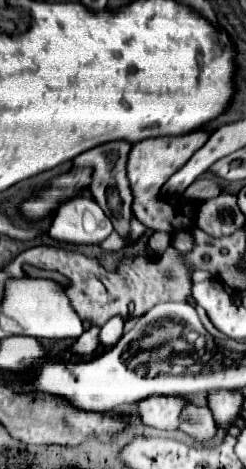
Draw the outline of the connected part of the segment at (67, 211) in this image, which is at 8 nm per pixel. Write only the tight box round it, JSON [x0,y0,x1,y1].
[48,196,112,244]

